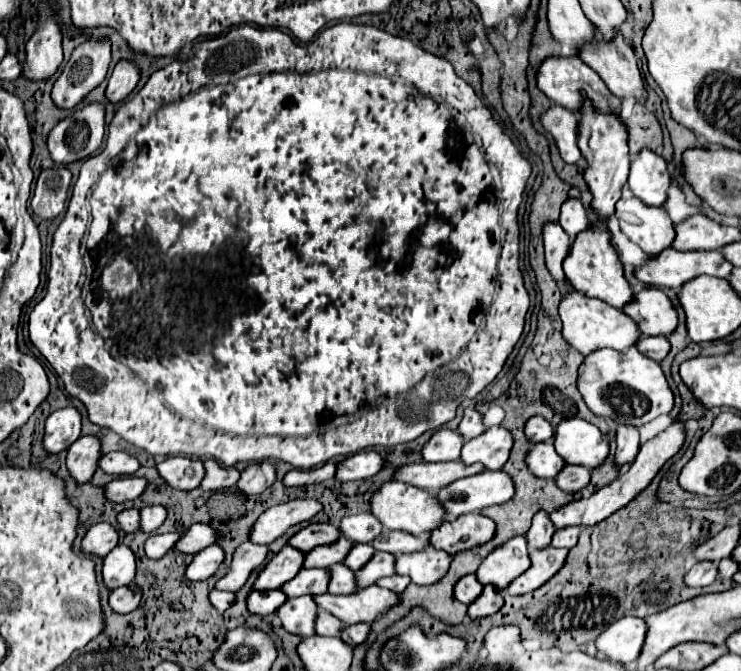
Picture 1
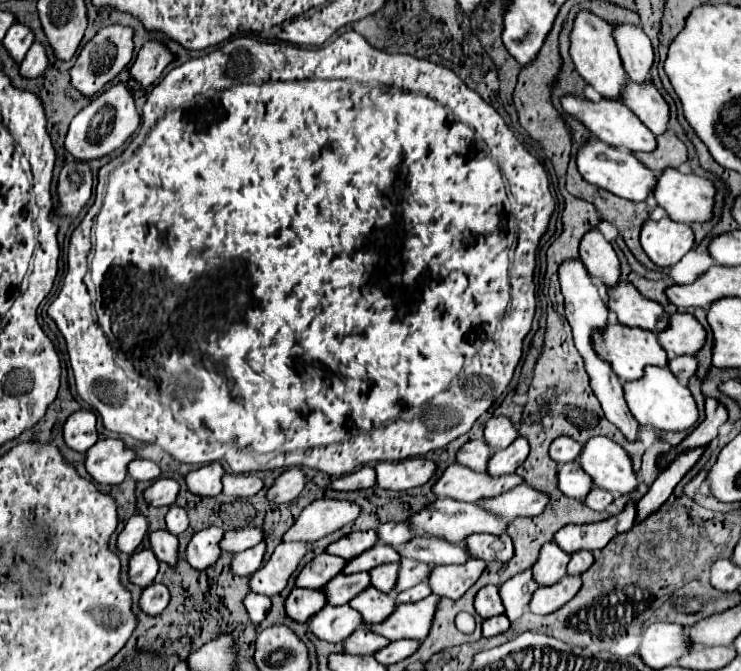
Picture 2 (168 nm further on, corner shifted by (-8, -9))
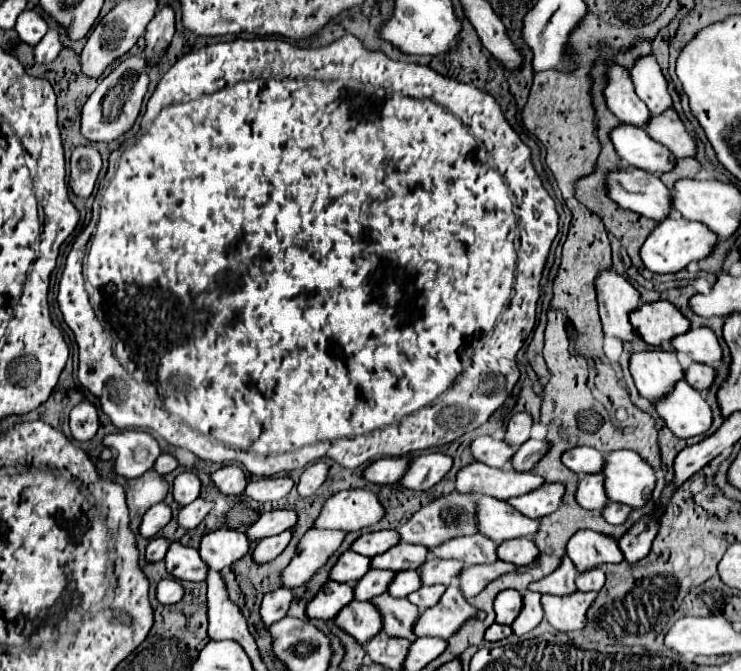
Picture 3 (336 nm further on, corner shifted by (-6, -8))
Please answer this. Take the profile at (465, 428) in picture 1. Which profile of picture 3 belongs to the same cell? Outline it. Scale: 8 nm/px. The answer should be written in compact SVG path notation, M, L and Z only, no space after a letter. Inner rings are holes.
M515 413L507 425L505 441L509 441L513 445L513 449L519 449L519 445L529 439L531 427L533 427L531 413Z

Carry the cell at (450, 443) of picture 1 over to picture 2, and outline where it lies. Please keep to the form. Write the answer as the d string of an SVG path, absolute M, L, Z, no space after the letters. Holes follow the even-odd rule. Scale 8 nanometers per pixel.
M469 440L457 450L455 460L457 464L467 466L475 472L485 472L485 464L489 456L491 456L491 450L483 440Z

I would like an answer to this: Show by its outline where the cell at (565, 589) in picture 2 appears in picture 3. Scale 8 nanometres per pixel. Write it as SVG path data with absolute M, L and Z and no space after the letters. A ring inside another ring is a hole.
M573 593L571 597L543 595L541 603L545 609L545 619L557 631L575 631L587 625L587 609L595 603L597 593Z

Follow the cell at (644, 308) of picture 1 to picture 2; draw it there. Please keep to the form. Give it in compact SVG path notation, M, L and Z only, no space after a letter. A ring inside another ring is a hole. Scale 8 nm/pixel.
M675 312L669 320L669 326L657 334L659 344L667 350L669 358L681 354L697 354L705 342L703 326L691 314Z

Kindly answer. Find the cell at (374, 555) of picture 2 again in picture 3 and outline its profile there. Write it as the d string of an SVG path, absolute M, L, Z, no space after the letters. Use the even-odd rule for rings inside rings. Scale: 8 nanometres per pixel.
M399 543L393 549L385 551L383 555L373 557L373 569L391 569L391 571L405 571L405 569L419 569L427 561L429 549L423 545L409 545Z

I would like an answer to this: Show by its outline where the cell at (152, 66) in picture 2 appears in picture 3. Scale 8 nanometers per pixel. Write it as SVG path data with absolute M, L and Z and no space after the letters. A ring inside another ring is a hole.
M165 5L161 11L155 13L155 17L147 25L147 33L145 33L147 49L145 49L145 53L151 55L151 51L155 49L155 45L159 41L171 41L173 33L175 33L175 9Z

